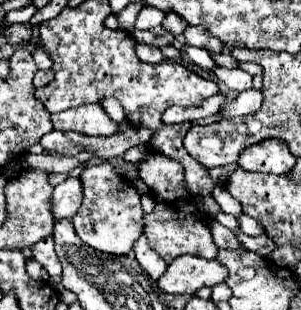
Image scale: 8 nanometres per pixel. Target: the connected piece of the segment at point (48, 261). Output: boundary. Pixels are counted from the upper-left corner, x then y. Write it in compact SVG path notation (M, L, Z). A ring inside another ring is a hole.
M46 236L42 240L38 240L34 246L32 246L32 256L36 262L40 262L46 272L50 276L60 276L62 274L62 264L58 262L58 256L54 252L54 242L52 242L52 236Z

